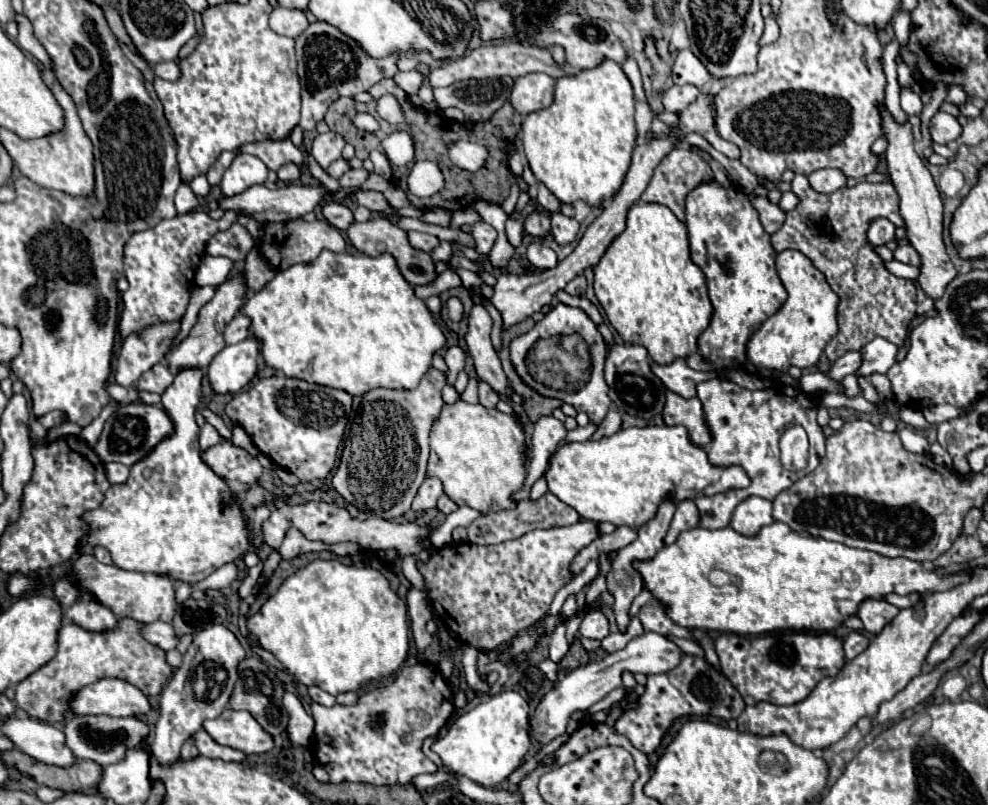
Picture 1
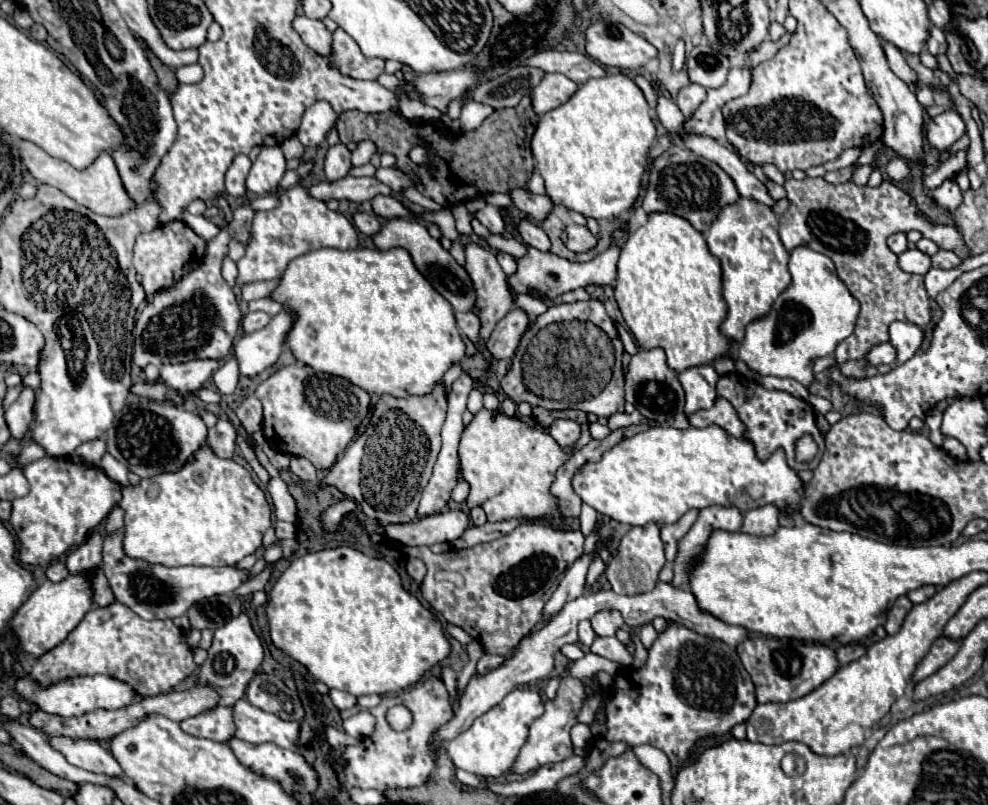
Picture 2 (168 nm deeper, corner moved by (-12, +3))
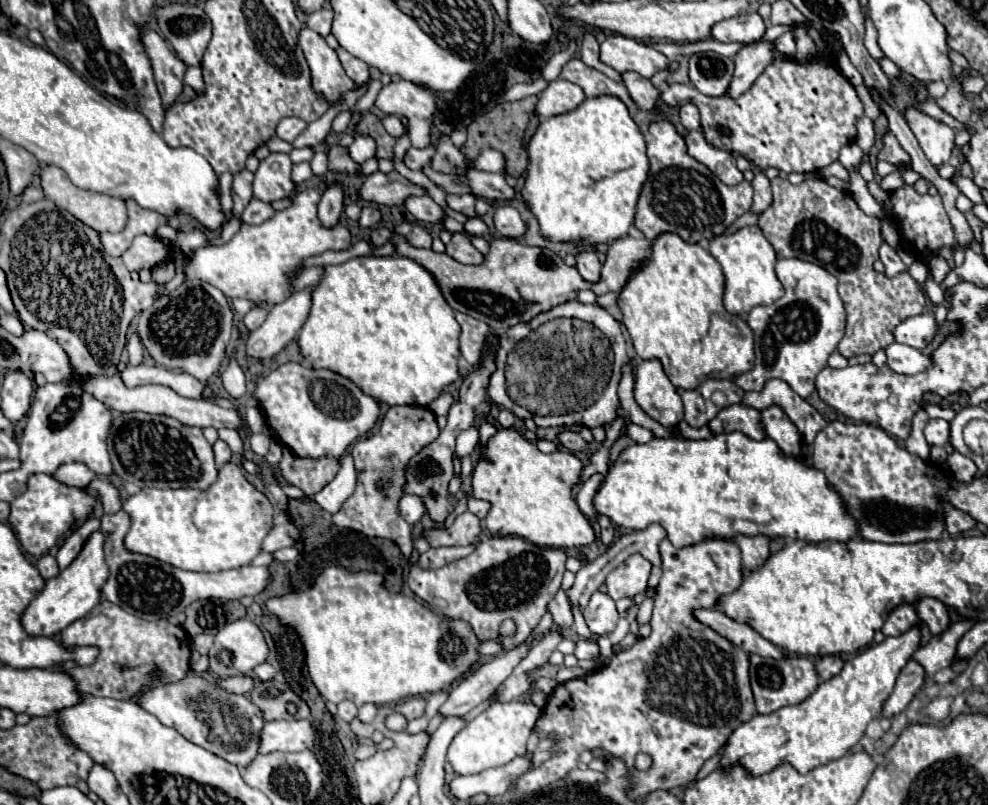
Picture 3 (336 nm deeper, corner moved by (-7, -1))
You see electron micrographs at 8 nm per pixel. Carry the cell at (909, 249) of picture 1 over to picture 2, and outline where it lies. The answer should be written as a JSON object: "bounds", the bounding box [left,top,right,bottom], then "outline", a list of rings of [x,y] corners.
{"bounds":[931,250,961,268],"outline":[[[939,250],[931,258],[933,258],[933,266],[937,266],[937,268],[953,268],[961,262],[959,256],[955,252],[949,252],[949,250]]]}

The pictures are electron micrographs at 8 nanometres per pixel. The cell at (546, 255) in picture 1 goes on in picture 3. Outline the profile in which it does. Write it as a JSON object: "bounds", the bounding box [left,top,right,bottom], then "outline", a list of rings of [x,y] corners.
{"bounds":[494,204,526,238],"outline":[[[508,204],[498,206],[494,212],[494,224],[498,228],[500,234],[508,236],[508,238],[518,238],[526,232],[526,224],[520,218],[520,212]]]}

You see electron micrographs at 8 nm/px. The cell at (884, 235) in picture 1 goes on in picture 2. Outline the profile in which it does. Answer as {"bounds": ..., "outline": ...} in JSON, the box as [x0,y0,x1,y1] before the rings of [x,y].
{"bounds":[887,232,907,254],"outline":[[[895,232],[887,238],[887,246],[895,252],[895,254],[901,254],[907,250],[907,234],[905,232]]]}

